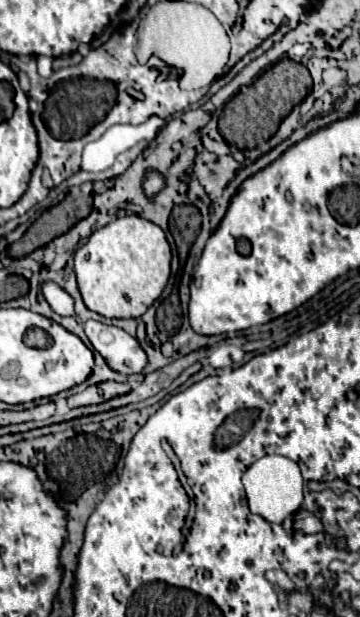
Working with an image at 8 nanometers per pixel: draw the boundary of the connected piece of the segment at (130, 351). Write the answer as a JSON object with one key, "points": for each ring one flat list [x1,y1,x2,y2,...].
{"points":[[99,321,85,323,85,335,91,345,107,359,109,367,117,373,141,373,147,365,147,355,135,337,113,325,101,325]]}

